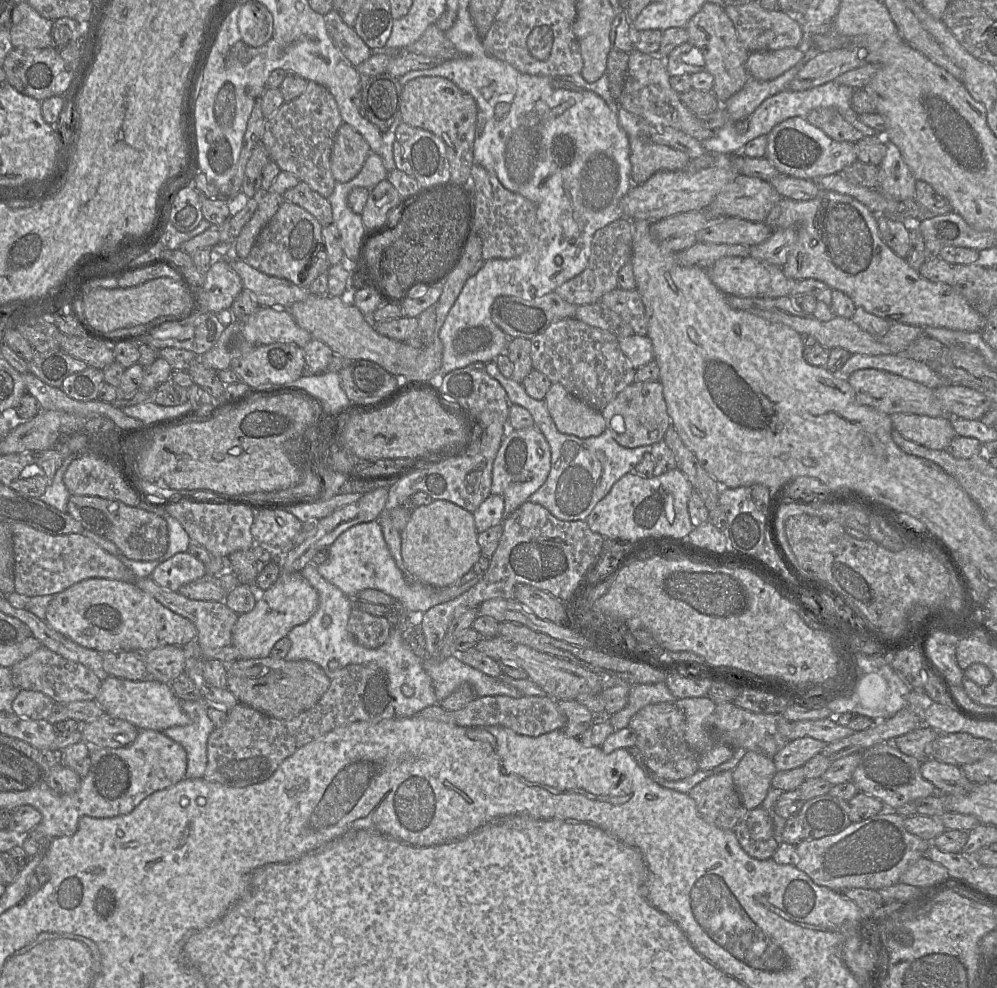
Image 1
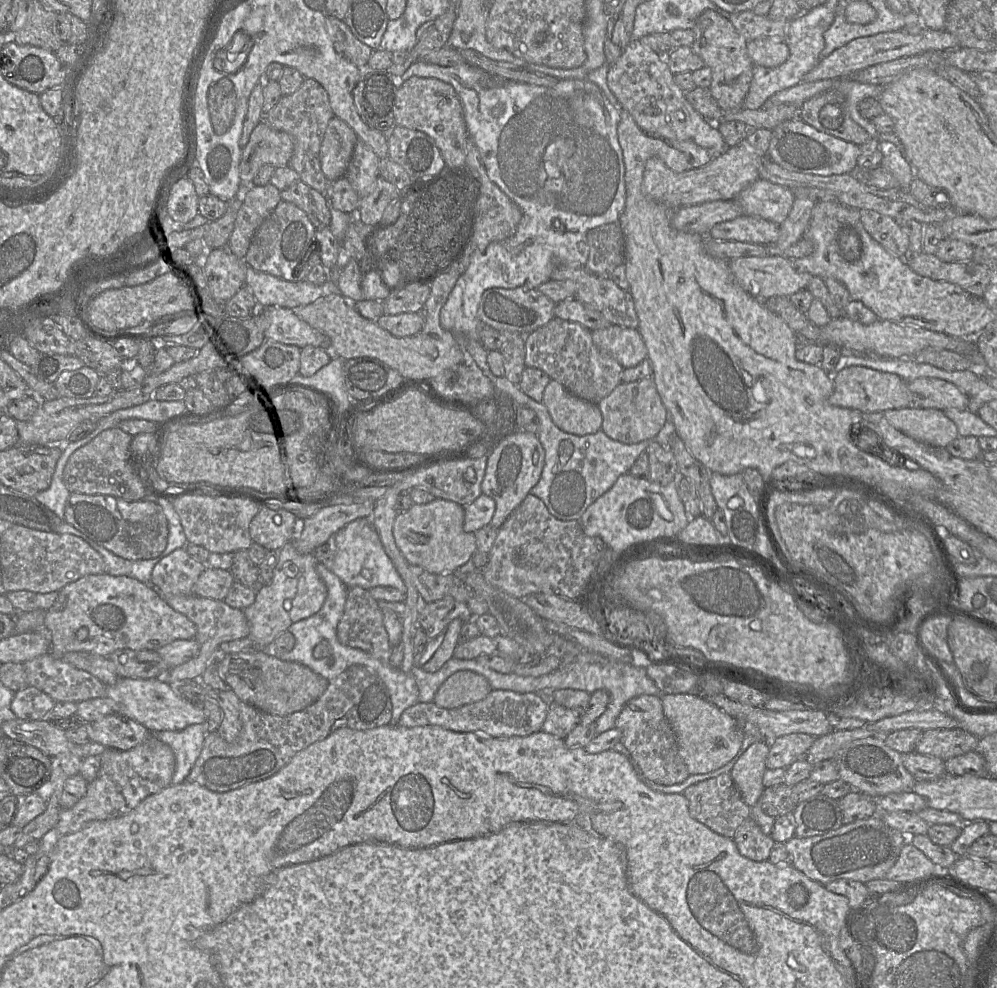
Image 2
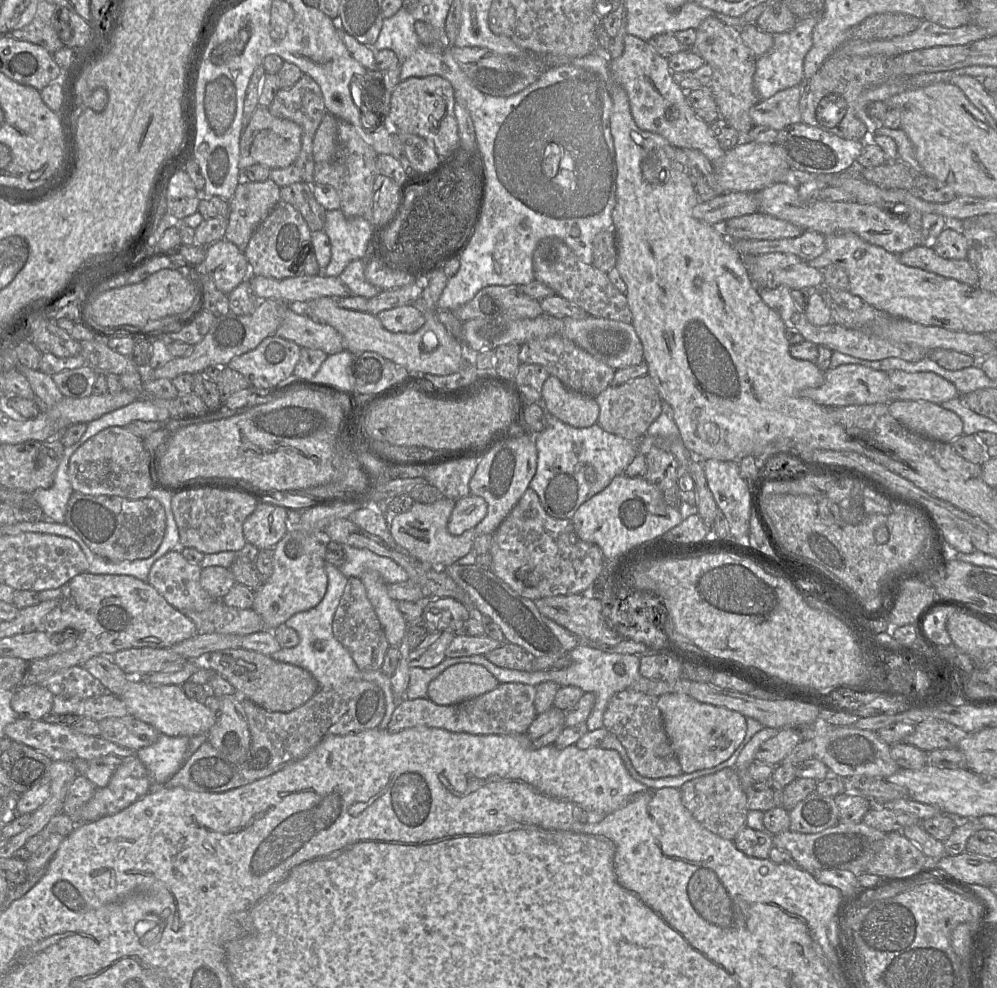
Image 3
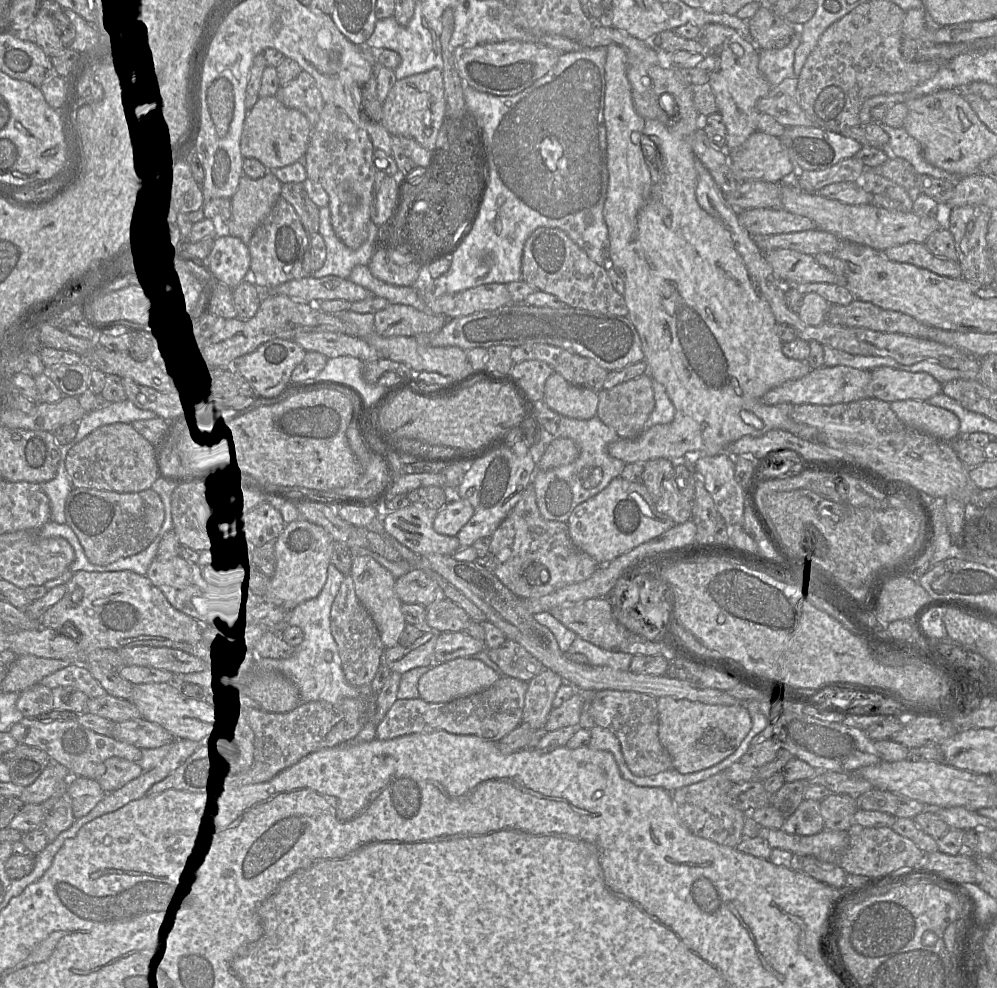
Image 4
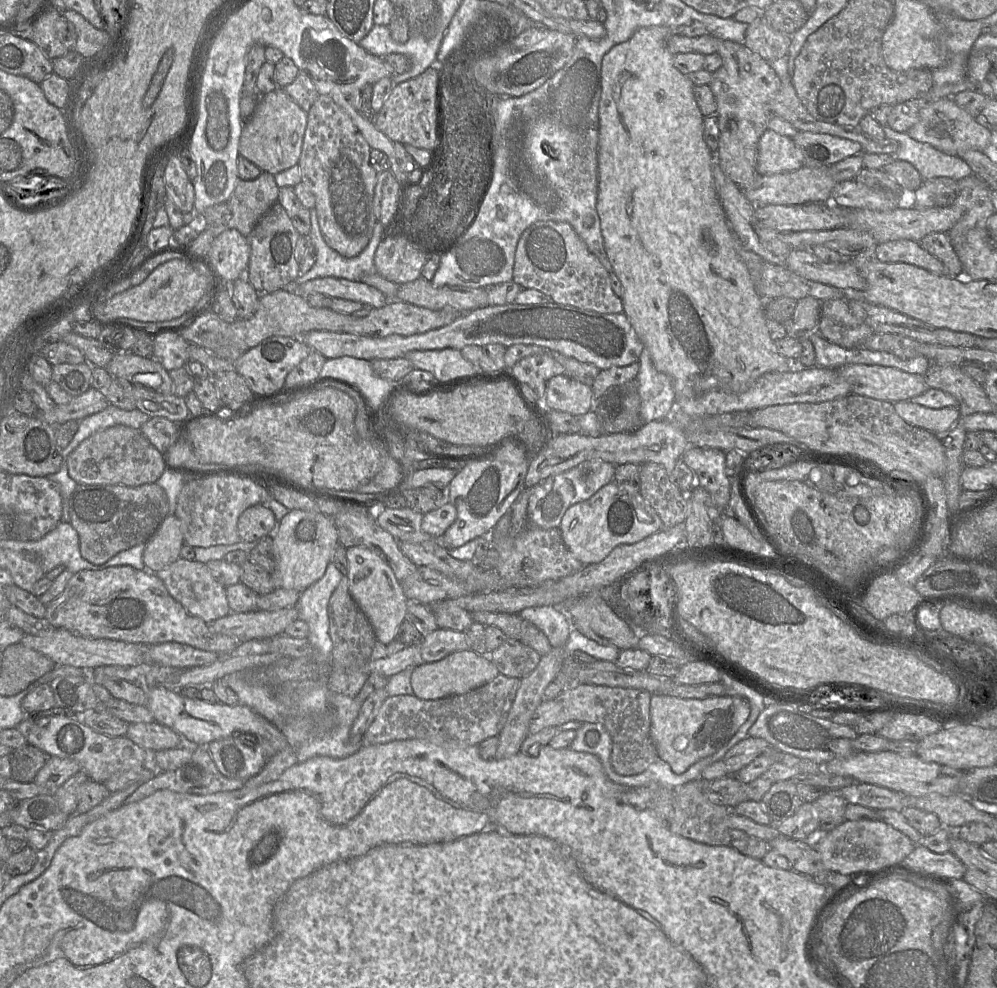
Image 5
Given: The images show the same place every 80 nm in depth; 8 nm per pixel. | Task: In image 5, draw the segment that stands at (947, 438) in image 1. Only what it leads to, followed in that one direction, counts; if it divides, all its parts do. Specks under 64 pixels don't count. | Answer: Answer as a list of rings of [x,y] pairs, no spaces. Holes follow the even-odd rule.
[[[910,400],[895,402],[894,408],[908,424],[928,430],[938,436],[946,434],[961,417],[956,407],[931,409]]]

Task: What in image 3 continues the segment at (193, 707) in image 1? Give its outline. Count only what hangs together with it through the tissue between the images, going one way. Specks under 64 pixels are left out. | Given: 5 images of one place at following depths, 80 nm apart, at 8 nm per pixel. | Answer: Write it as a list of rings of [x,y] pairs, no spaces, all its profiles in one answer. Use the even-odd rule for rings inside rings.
[[[160,733],[157,741],[136,752],[147,769],[152,788],[163,785],[183,766],[190,737],[166,736]]]

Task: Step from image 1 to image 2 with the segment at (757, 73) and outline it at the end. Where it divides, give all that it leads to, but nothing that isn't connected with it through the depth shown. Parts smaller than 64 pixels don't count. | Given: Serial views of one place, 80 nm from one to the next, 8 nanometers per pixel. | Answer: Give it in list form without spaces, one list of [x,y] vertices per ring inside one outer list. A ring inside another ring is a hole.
[[[760,38],[746,43],[747,52],[755,66],[775,68],[789,57],[789,48],[783,41]]]

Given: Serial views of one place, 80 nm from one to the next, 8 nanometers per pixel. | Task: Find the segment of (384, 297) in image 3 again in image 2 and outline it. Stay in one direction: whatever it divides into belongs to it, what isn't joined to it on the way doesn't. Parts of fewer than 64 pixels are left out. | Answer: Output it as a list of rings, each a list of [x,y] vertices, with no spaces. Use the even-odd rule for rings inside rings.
[[[431,284],[412,285],[391,294],[384,300],[385,314],[420,312],[430,294]]]

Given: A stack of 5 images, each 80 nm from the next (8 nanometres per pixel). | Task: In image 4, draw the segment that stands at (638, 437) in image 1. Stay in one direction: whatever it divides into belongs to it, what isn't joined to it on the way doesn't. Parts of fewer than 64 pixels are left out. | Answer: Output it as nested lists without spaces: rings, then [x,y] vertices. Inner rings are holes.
[[[648,373],[620,383],[610,389],[602,389],[597,394],[596,416],[605,425],[612,428],[620,438],[635,438],[645,430],[645,423],[655,406],[653,379]]]

